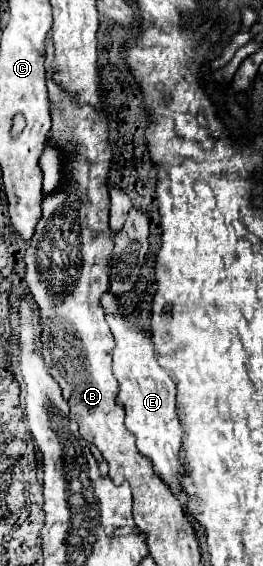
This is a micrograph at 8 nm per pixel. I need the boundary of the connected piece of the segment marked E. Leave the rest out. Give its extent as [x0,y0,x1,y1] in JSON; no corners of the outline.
[102,292,184,494]

